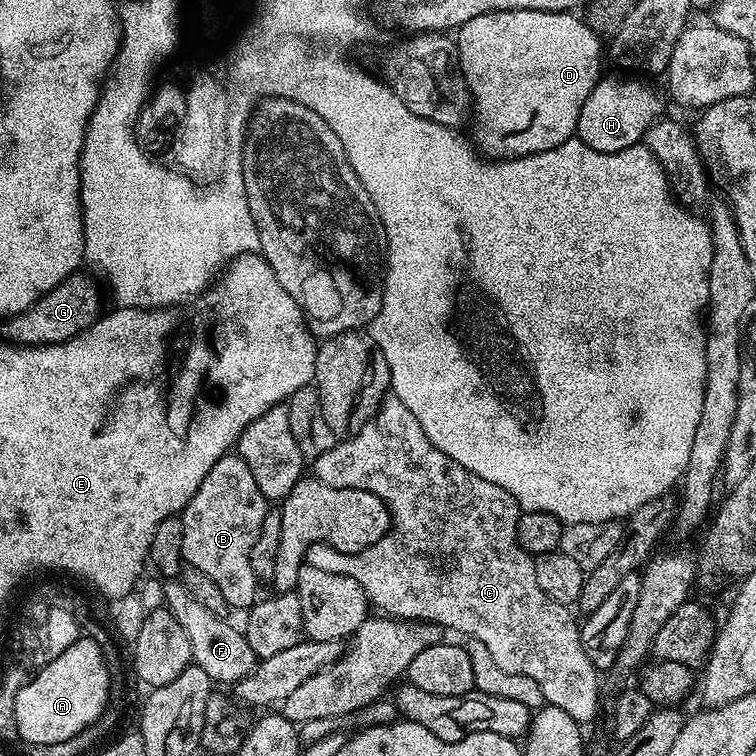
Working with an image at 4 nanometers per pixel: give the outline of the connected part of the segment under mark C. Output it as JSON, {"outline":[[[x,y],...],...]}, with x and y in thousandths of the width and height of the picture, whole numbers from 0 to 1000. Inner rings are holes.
{"outline":[[[517,521],[509,524],[503,534],[503,541],[497,544],[497,550],[489,553],[489,558],[484,558],[484,563],[479,563],[459,579],[451,581],[437,595],[431,595],[431,601],[426,601],[415,610],[415,619],[418,619],[415,620],[418,634],[431,638],[431,643],[484,648],[489,653],[500,653],[500,659],[505,659],[505,664],[519,681],[519,701],[489,726],[489,733],[462,734],[459,737],[460,746],[443,746],[439,742],[451,739],[452,731],[434,717],[410,722],[410,728],[405,728],[402,734],[402,745],[414,746],[419,754],[431,754],[431,759],[458,759],[468,763],[475,763],[476,755],[483,750],[479,771],[491,798],[496,803],[499,799],[503,803],[499,806],[507,813],[526,820],[562,820],[566,825],[581,825],[587,833],[599,831],[601,835],[610,836],[614,844],[638,849],[646,856],[648,866],[652,868],[653,876],[663,886],[671,886],[675,892],[696,892],[701,897],[706,897],[706,902],[712,902],[713,910],[717,911],[721,927],[729,935],[749,939],[749,944],[754,944],[754,950],[759,950],[770,960],[776,959],[776,952],[787,950],[788,935],[794,931],[794,921],[787,915],[787,894],[791,894],[791,886],[783,880],[780,870],[775,870],[775,860],[767,848],[767,825],[757,816],[758,806],[753,800],[741,799],[733,791],[728,791],[728,786],[722,786],[722,780],[717,780],[717,775],[712,775],[712,759],[706,759],[709,742],[700,735],[696,728],[690,728],[690,722],[685,717],[683,697],[690,673],[687,664],[673,651],[664,648],[664,643],[653,643],[653,638],[643,638],[643,632],[632,632],[622,622],[606,616],[606,611],[601,611],[594,603],[585,601],[585,595],[579,595],[579,590],[574,590],[569,585],[569,579],[563,579],[563,569],[558,569],[553,553],[548,553],[548,548],[542,548],[542,542],[537,542],[537,537],[532,537],[529,528]]]}

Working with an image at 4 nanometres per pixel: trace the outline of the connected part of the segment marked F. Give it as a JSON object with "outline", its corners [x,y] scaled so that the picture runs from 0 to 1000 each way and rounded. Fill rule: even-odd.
{"outline":[[[228,765],[221,769],[217,778],[217,794],[221,807],[235,817],[235,828],[246,833],[246,844],[251,844],[251,860],[254,861],[254,877],[261,878],[283,902],[291,899],[302,907],[311,906],[313,899],[329,894],[333,885],[341,877],[341,869],[336,860],[331,860],[331,849],[325,849],[321,835],[307,825],[300,825],[296,815],[283,812],[267,802],[267,796],[255,794],[254,787],[246,780],[246,775],[237,766]]]}

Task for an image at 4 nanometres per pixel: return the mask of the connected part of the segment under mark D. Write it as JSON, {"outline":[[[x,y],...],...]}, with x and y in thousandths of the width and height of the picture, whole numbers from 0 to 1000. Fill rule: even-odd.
{"outline":[[[669,13],[668,16],[649,16],[638,19],[632,24],[622,24],[610,34],[601,48],[603,65],[608,73],[608,95],[619,111],[619,120],[624,124],[624,143],[627,159],[630,153],[630,185],[627,190],[636,202],[651,209],[676,209],[679,206],[705,206],[722,198],[733,198],[743,188],[762,180],[765,153],[770,147],[770,138],[786,119],[788,107],[796,101],[794,94],[794,57],[795,49],[771,25],[767,26],[757,16],[718,16],[717,13]]]}

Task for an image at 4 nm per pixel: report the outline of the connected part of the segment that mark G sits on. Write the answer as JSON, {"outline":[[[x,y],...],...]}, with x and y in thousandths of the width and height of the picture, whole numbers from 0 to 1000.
{"outline":[[[102,357],[45,398],[24,417],[9,419],[4,425],[4,444],[12,454],[21,454],[30,459],[50,456],[81,455],[95,446],[101,446],[108,435],[116,435],[135,415],[132,407],[132,386],[128,372],[118,362],[108,362]]]}

